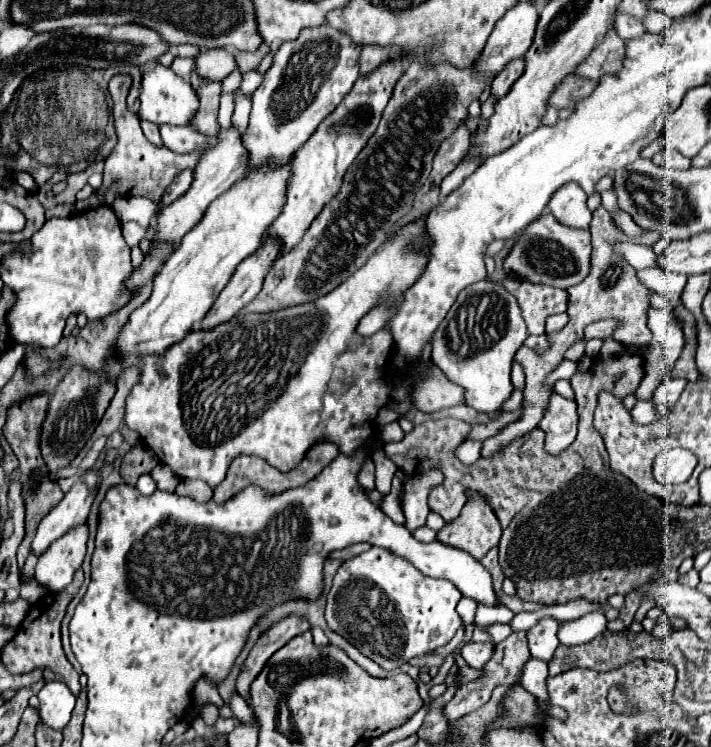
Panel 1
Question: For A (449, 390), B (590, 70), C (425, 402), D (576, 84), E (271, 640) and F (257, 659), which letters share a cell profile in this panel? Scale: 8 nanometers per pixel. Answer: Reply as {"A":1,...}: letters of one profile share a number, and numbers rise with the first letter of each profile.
{"A":1,"B":2,"C":1,"D":3,"E":4,"F":4}

